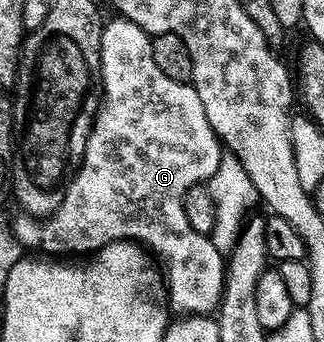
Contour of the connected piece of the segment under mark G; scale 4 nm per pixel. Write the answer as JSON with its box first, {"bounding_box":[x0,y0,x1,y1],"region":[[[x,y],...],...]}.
{"bounding_box":[41,16,227,316],"region":[[[113,16],[110,22],[108,19],[101,27],[101,93],[101,107],[97,110],[97,119],[93,122],[93,131],[89,133],[89,143],[85,149],[81,167],[69,179],[59,208],[55,208],[51,219],[42,225],[46,225],[41,230],[41,246],[45,249],[42,251],[49,256],[83,256],[88,252],[102,250],[109,242],[120,240],[136,240],[138,243],[148,244],[150,247],[153,245],[154,248],[152,247],[152,249],[158,255],[161,253],[169,264],[169,270],[167,266],[167,301],[170,307],[174,311],[181,310],[177,312],[188,312],[193,316],[212,315],[218,309],[221,301],[227,264],[223,259],[222,251],[218,250],[212,239],[203,234],[196,234],[191,228],[191,224],[187,222],[185,215],[187,192],[191,188],[208,183],[209,177],[219,168],[223,157],[223,143],[211,128],[211,124],[207,120],[207,112],[203,112],[203,100],[199,100],[199,92],[189,82],[171,80],[171,76],[167,76],[161,71],[159,64],[155,64],[152,37],[146,30],[139,28],[139,24],[120,16]]]}

